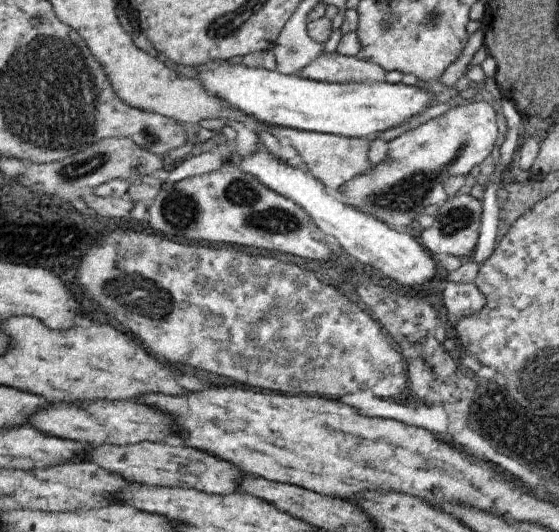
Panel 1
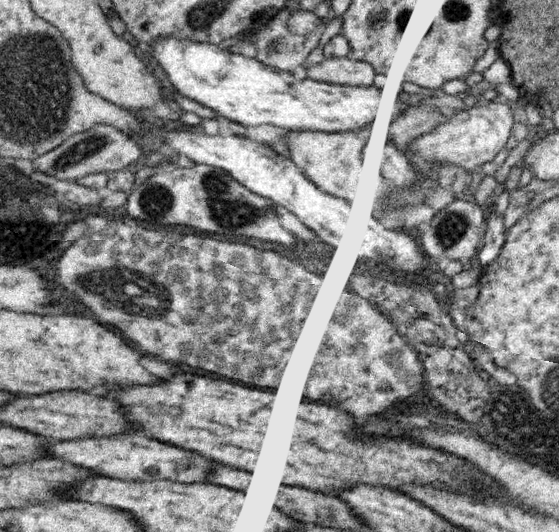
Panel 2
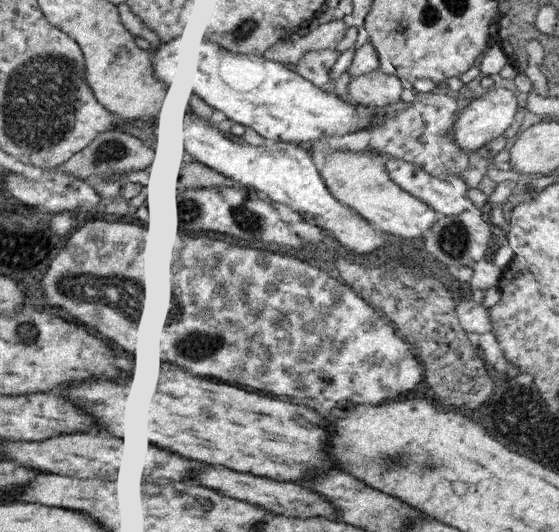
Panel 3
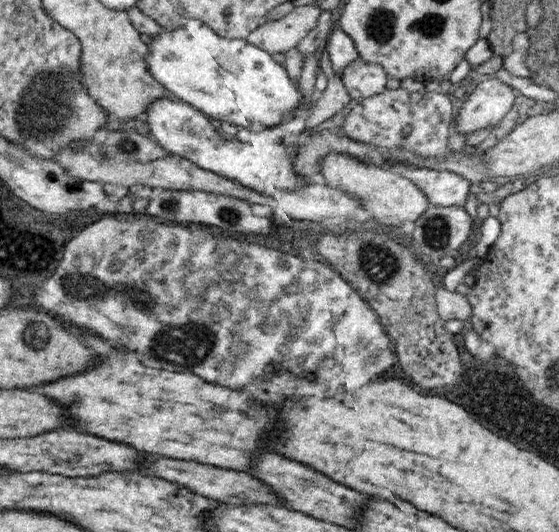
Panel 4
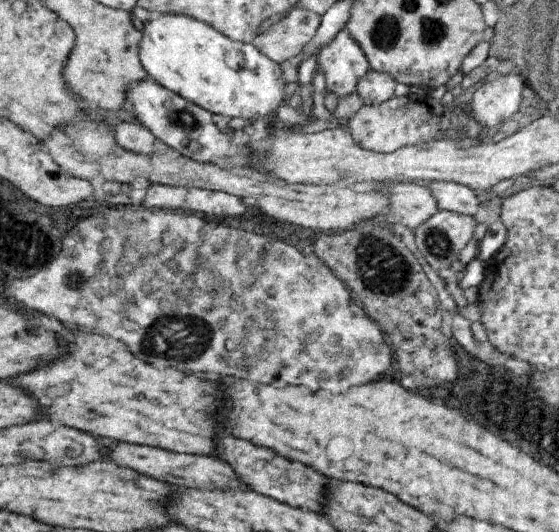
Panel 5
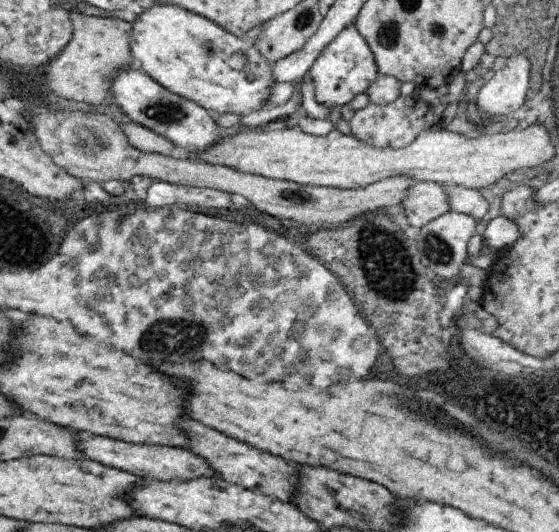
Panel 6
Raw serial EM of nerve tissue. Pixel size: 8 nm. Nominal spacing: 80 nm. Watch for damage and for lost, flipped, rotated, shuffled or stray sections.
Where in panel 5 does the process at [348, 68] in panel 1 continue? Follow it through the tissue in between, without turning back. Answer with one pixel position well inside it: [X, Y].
[375, 88]

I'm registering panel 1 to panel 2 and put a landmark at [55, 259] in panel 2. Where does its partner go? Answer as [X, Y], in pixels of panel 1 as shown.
[59, 262]

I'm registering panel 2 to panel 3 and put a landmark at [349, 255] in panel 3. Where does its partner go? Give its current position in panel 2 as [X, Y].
[327, 244]

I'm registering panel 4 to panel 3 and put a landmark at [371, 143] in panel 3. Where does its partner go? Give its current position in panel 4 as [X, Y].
[356, 131]

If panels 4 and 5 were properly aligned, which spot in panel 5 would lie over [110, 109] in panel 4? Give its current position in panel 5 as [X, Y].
[107, 103]

